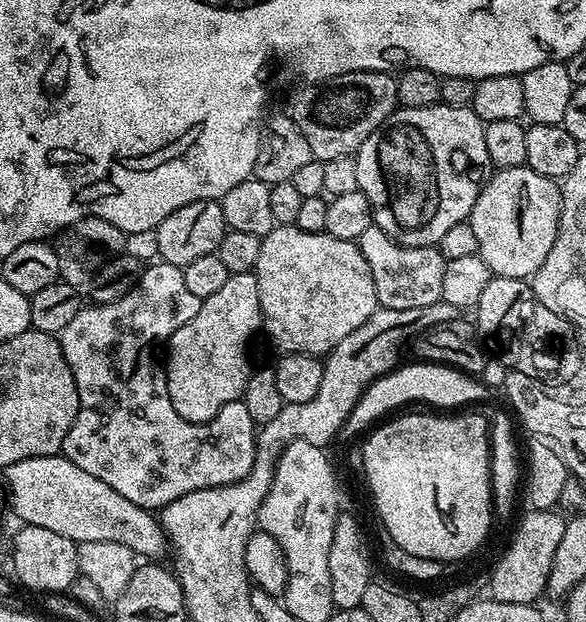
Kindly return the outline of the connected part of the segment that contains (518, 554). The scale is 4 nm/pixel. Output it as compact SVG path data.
M532 507L530 511L520 518L503 557L496 562L491 572L490 595L501 602L535 604L538 596L542 597L546 593L553 554L557 554L557 545L565 535L567 520L559 517L558 511L537 507Z

